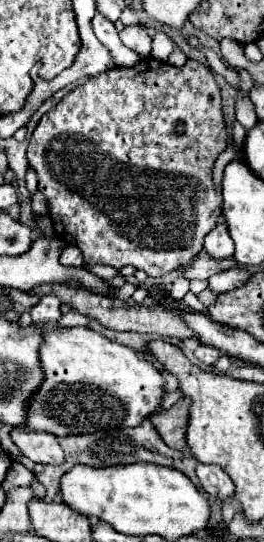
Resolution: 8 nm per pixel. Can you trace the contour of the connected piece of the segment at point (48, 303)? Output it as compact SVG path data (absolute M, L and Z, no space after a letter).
M45 295L39 299L39 303L31 309L31 317L35 323L41 325L55 325L61 319L61 301L55 295Z

